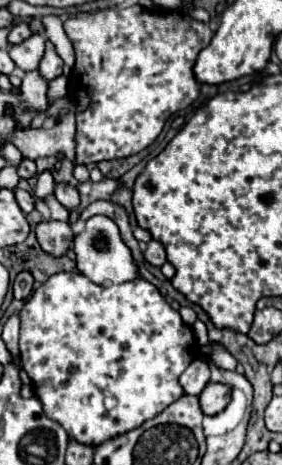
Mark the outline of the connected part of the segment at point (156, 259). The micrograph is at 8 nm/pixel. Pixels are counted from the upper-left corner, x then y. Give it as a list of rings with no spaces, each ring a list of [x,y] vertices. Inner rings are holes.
[[[149,241],[147,243],[147,249],[145,249],[145,259],[151,263],[151,265],[157,265],[157,267],[161,267],[165,261],[167,261],[167,253],[165,253],[165,247],[163,247],[163,243],[159,243],[159,241]]]

